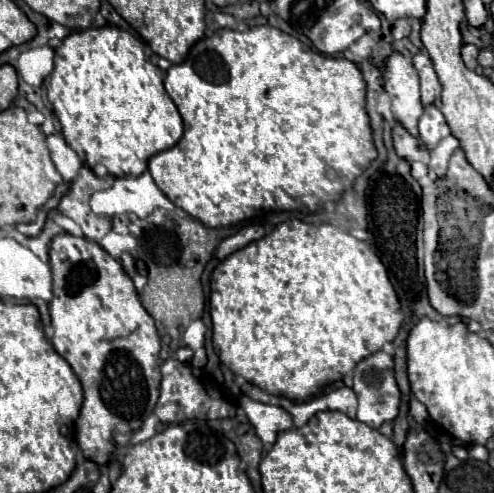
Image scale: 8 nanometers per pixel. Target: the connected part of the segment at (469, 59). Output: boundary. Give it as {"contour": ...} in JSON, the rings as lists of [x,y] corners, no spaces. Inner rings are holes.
{"contour":[[[464,44],[462,46],[462,58],[464,58],[466,68],[470,68],[470,70],[476,70],[478,68],[476,56],[478,56],[478,48],[476,46],[472,46],[472,44]]]}

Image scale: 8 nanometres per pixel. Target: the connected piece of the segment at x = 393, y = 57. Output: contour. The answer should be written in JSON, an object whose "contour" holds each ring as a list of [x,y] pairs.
{"contour":[[[392,52],[384,60],[386,72],[386,92],[392,98],[392,114],[398,122],[404,124],[408,132],[418,136],[416,124],[422,114],[422,104],[420,104],[420,82],[414,64],[404,58],[400,52]]]}

